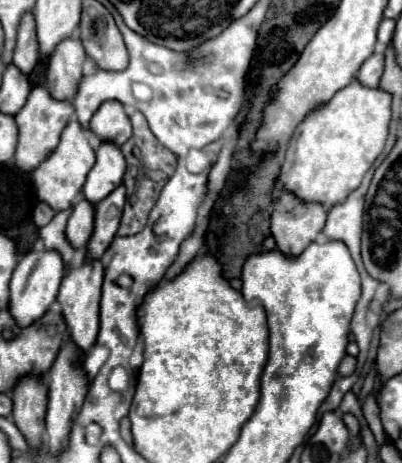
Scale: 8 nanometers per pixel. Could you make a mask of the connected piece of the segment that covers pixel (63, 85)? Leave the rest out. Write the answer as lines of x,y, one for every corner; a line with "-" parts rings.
65,39
57,45
47,67
47,89
57,101
73,101
77,83
83,79
85,49
79,39

